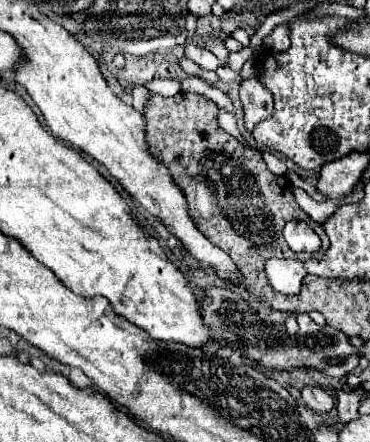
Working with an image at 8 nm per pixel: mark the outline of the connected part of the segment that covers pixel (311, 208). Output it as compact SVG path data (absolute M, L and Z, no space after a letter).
M294 189L294 197L296 197L296 203L300 203L300 207L316 221L316 223L326 223L326 219L330 219L330 215L342 205L346 203L344 199L336 199L336 201L322 201L322 203L316 203L306 191L302 189Z

